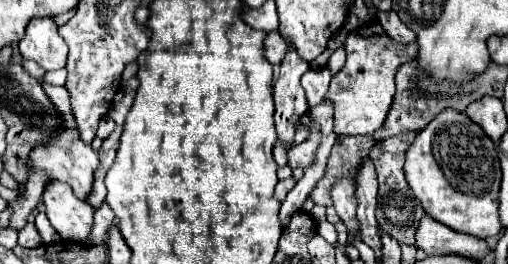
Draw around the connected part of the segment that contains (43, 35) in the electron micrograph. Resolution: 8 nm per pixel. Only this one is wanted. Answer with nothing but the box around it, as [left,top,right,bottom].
[18,17,68,71]

